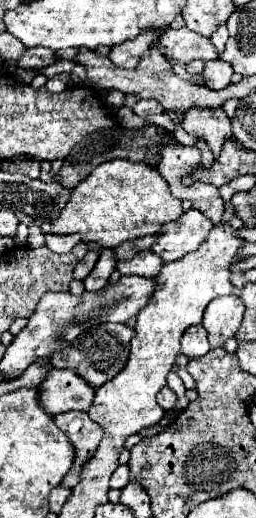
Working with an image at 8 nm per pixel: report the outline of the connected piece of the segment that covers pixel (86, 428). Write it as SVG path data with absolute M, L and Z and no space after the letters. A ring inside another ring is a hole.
M62 412L54 416L54 424L68 436L68 440L74 446L74 464L70 472L64 476L62 486L72 488L78 478L80 470L86 464L86 460L92 458L98 442L102 440L102 428L94 424L86 412Z

